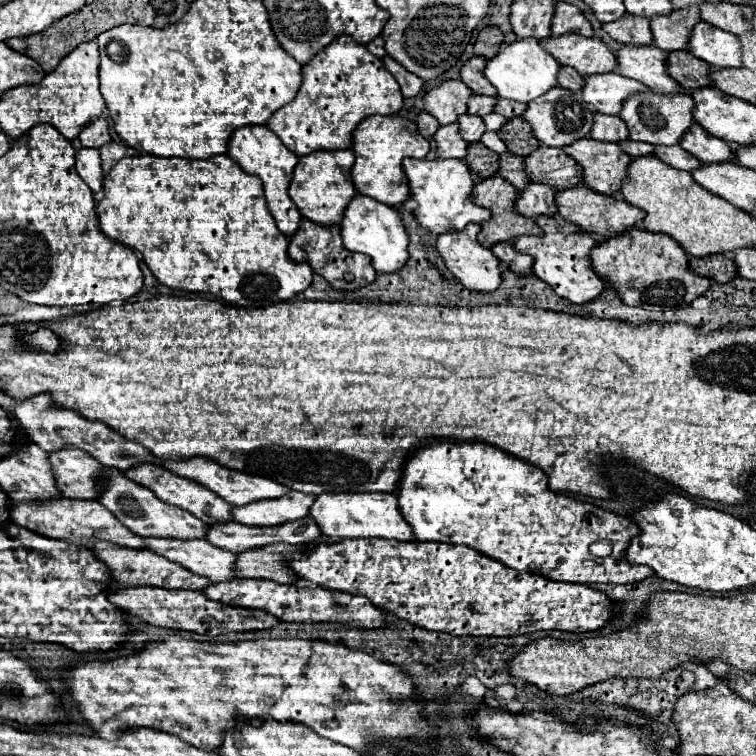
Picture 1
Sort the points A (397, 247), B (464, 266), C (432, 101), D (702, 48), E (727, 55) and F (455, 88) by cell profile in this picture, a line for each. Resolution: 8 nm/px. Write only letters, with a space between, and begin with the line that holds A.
A
B
C F
D E

